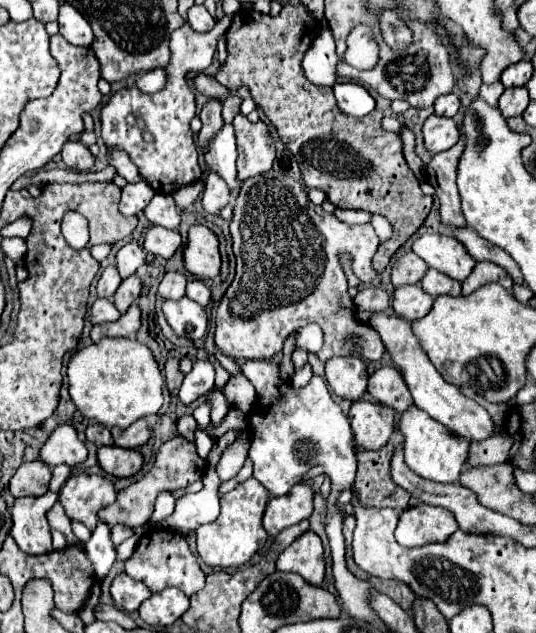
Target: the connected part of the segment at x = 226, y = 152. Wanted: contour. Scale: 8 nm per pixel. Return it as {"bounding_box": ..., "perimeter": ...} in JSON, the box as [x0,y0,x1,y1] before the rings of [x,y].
{"bounding_box":[205,124,241,196],"perimeter":[[[225,124],[209,142],[205,162],[211,170],[219,172],[219,176],[227,182],[229,190],[233,196],[239,194],[241,182],[237,180],[237,170],[235,170],[235,160],[237,160],[237,148],[235,148],[235,132],[231,124]]]}

